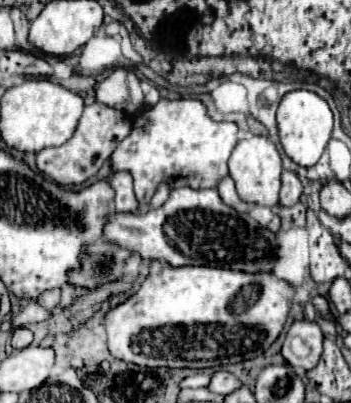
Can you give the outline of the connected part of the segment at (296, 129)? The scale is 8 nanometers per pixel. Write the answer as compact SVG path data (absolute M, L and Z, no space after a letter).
M295 89L289 91L277 109L277 127L279 127L279 139L285 149L285 153L301 167L311 167L319 161L321 153L325 151L331 131L333 131L333 111L329 103L319 97L315 91L309 89Z

